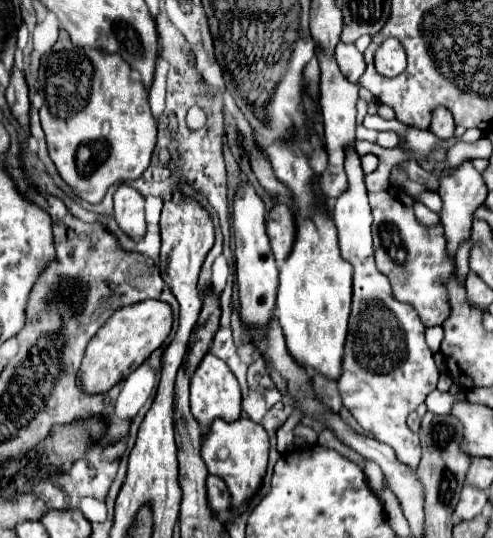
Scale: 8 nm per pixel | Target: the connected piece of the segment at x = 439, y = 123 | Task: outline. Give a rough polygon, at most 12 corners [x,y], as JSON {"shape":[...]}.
{"shape":[[446,106],[432,112],[430,132],[454,136],[454,120]]}

